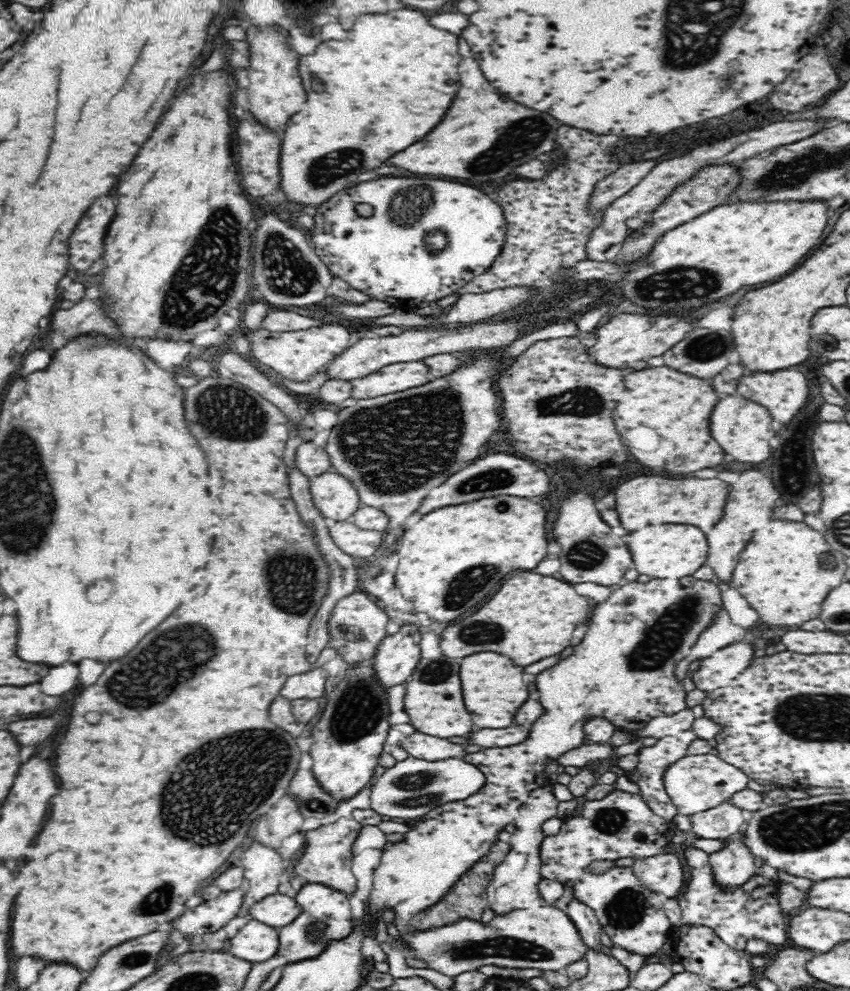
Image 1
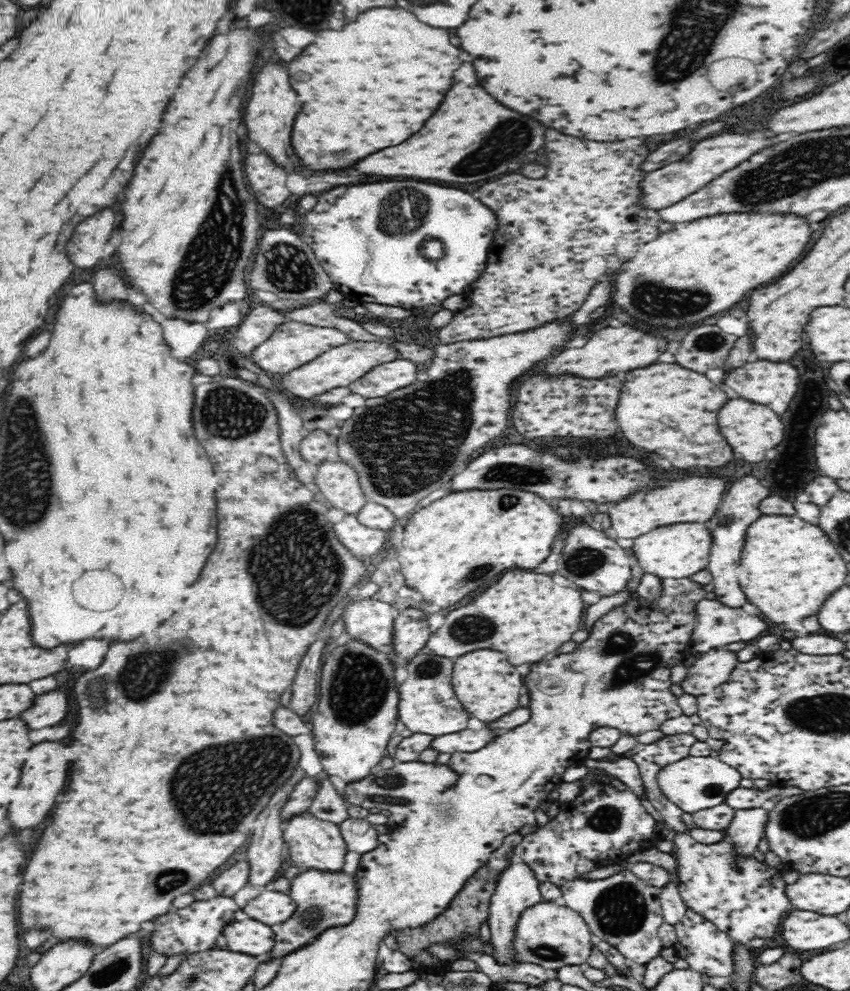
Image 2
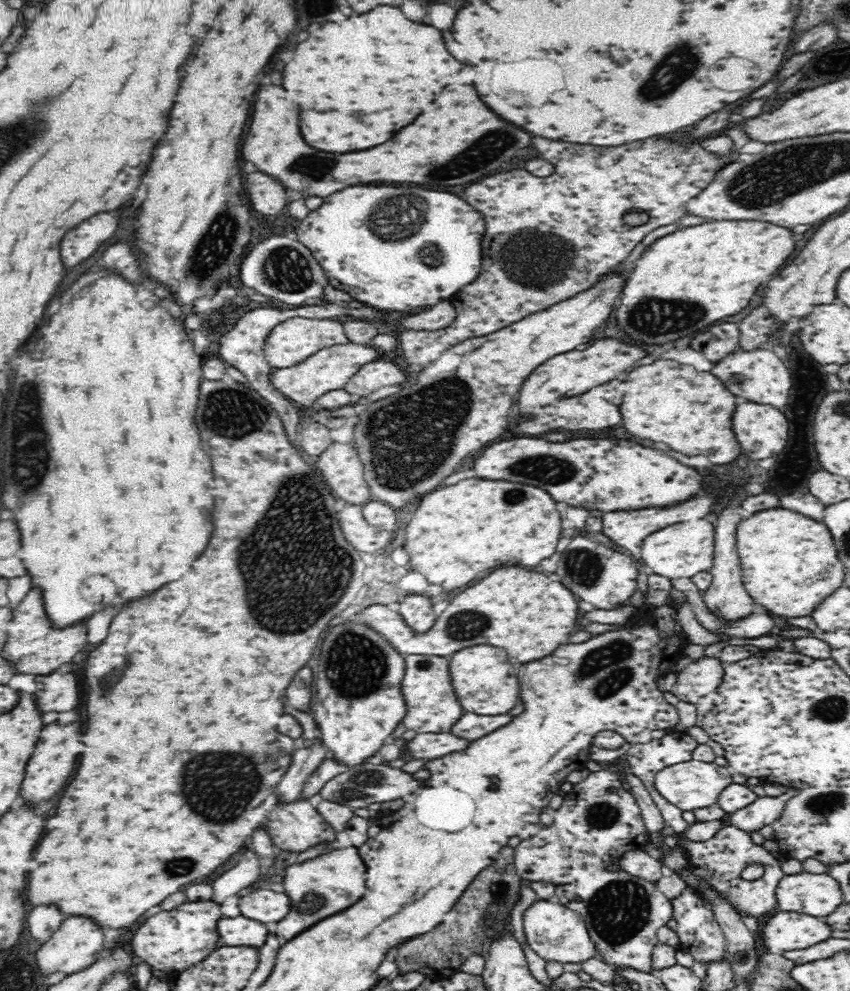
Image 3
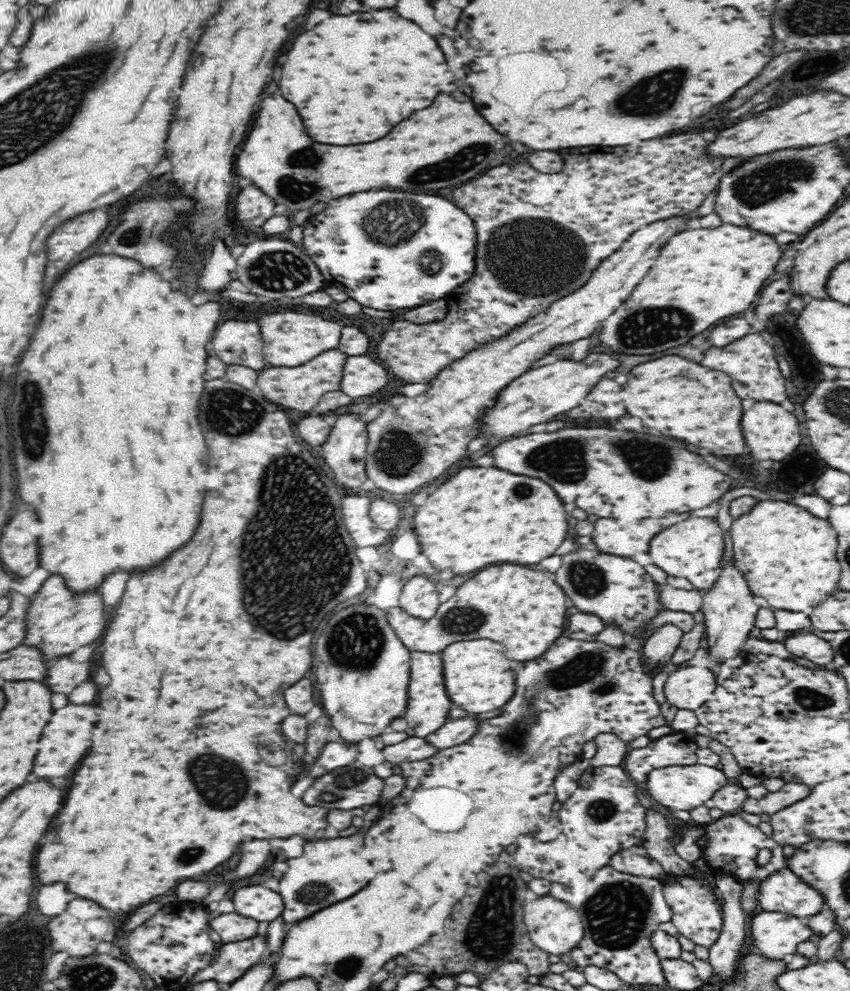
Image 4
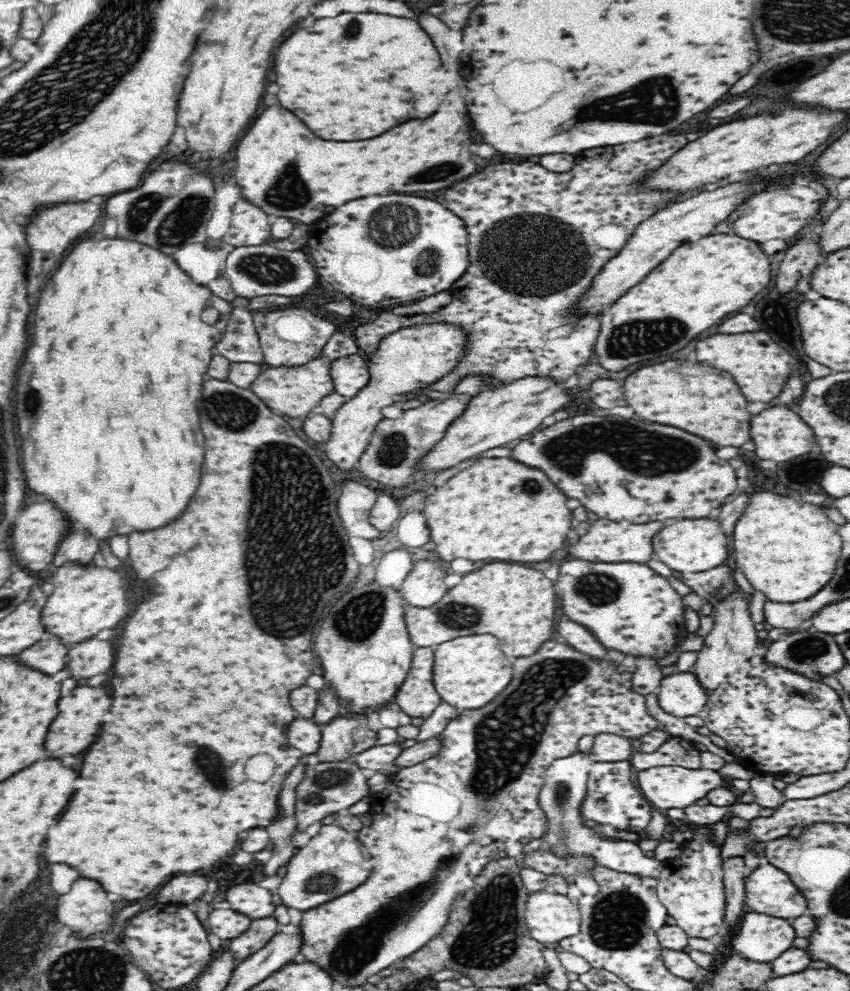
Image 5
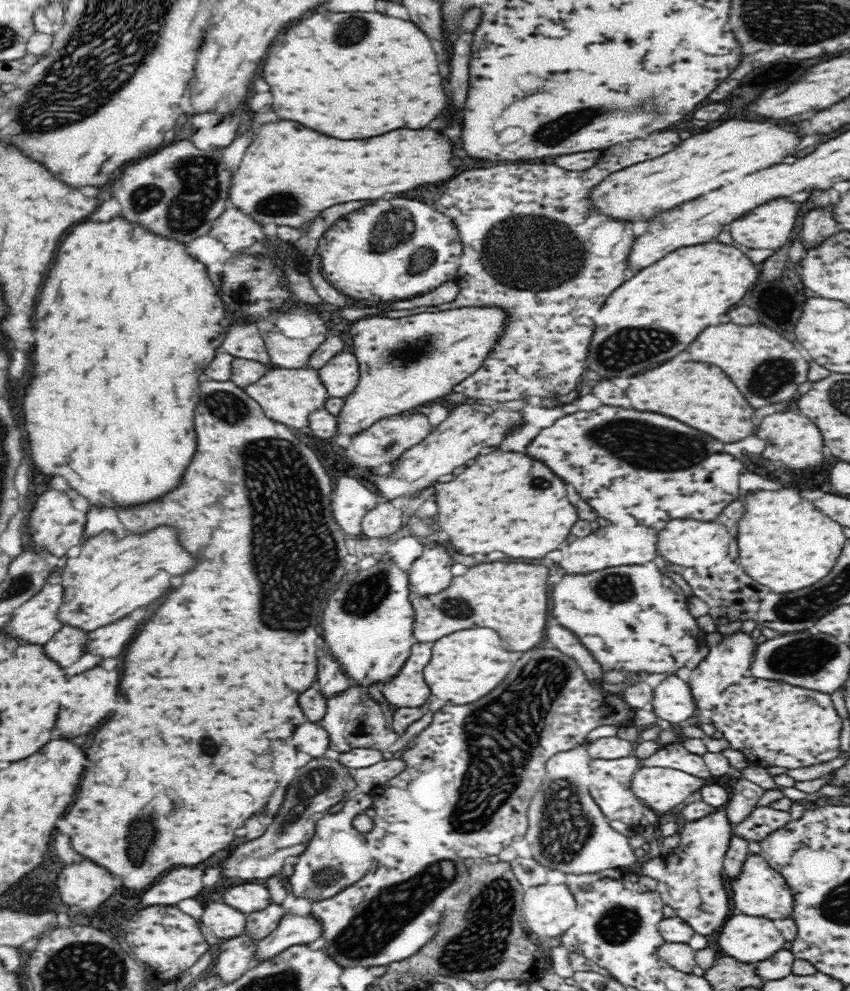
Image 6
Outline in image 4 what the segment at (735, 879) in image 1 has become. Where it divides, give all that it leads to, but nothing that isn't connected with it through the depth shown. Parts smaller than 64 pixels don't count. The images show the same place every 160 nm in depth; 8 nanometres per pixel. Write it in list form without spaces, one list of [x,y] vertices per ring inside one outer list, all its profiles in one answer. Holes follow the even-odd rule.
[[[788,782],[782,790],[776,793],[770,793],[764,799],[746,799],[740,811],[754,815],[762,813],[772,815],[810,796],[812,788],[814,787],[810,787],[802,782]]]

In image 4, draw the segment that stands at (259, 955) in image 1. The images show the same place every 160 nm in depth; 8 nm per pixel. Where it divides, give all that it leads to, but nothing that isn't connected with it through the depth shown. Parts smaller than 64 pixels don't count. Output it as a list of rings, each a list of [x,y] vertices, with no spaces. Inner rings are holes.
[[[220,914],[218,918],[214,918],[209,926],[212,930],[216,930],[220,935],[221,941],[224,943],[236,942],[244,940],[257,934],[258,922],[244,918],[240,914]]]

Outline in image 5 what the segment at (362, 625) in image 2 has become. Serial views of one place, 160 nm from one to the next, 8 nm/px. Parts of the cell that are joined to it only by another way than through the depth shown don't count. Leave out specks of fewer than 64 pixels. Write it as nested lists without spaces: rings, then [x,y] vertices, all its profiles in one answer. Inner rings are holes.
[[[494,562],[494,564],[486,564],[482,566],[480,570],[476,572],[470,572],[466,576],[462,576],[462,580],[456,583],[448,592],[440,599],[436,604],[428,606],[428,608],[420,608],[418,606],[408,605],[405,606],[405,619],[407,629],[410,635],[410,640],[418,647],[435,647],[446,640],[452,640],[457,636],[470,636],[470,634],[494,634],[498,640],[500,640],[500,648],[504,650],[506,656],[530,656],[534,654],[550,636],[552,636],[552,630],[554,630],[554,614],[556,614],[556,592],[554,592],[554,584],[552,580],[548,580],[544,576],[544,572],[540,570],[534,570],[534,568],[526,568],[526,566],[520,566],[520,564],[504,564],[504,562]]]

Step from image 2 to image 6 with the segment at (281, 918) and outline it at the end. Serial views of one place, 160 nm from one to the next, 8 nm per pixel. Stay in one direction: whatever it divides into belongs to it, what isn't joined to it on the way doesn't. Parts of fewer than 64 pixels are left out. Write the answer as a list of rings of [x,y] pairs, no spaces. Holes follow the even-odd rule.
[[[250,883],[234,886],[224,892],[224,902],[232,908],[238,908],[240,912],[248,915],[264,910],[272,902],[269,890],[263,885]]]

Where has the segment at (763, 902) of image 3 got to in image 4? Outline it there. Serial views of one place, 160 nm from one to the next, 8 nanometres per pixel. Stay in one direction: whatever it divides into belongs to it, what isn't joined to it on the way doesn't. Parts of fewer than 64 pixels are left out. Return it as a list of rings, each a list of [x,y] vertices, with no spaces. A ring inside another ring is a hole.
[[[737,813],[726,814],[713,824],[707,824],[705,828],[710,836],[710,846],[704,850],[703,857],[713,870],[714,876],[720,874],[720,872],[729,872],[744,884],[750,878],[755,878],[755,882],[760,884],[772,872],[786,867],[783,846],[775,842],[772,837],[766,835],[758,826],[743,820]],[[762,849],[768,849],[772,853],[770,860],[766,864],[758,864],[756,860]]]

